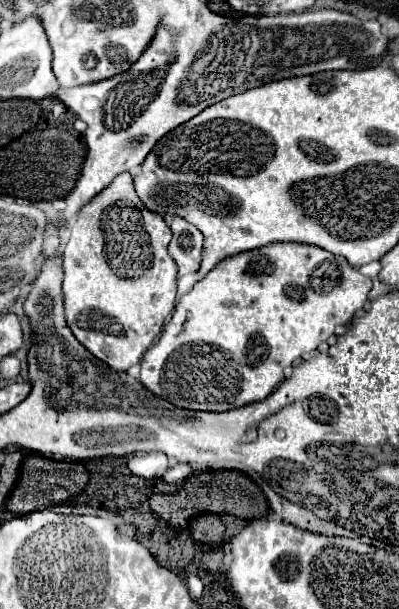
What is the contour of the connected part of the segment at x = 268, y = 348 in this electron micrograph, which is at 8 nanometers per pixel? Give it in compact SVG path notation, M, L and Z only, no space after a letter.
M270 243L270 247L242 251L242 255L222 259L218 267L182 297L160 341L144 353L140 381L154 395L192 411L230 411L260 401L276 389L288 365L328 341L336 325L352 321L354 313L364 307L370 289L372 281L368 277L340 255L322 251L322 247L310 247L306 243Z

